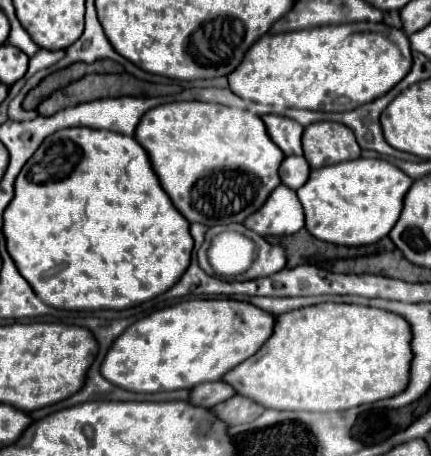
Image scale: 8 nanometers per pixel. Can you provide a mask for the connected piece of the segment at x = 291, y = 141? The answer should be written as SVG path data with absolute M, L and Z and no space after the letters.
M275 114L263 116L263 122L267 126L271 140L285 152L285 156L291 156L291 154L303 156L303 150L301 150L303 126L299 122L285 116L275 116Z

